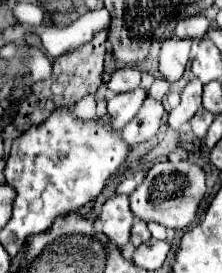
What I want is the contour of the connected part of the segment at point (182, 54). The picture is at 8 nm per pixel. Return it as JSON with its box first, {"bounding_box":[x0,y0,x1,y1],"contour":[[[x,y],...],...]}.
{"bounding_box":[160,38,192,82],"contour":[[[168,38],[162,42],[160,50],[160,72],[168,82],[176,82],[182,78],[182,72],[188,64],[192,40],[174,40]]]}

